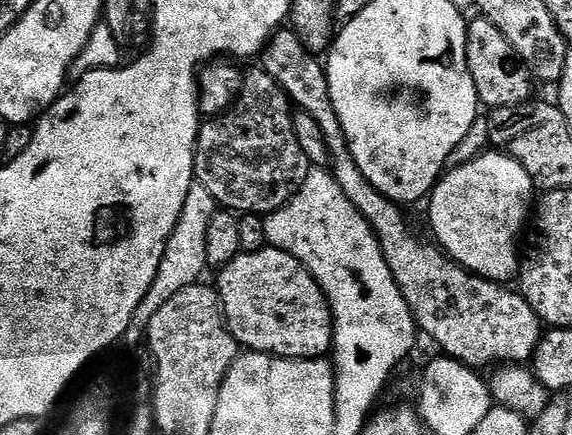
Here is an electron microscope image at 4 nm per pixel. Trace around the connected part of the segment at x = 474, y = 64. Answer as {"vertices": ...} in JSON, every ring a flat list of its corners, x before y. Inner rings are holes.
{"vertices":[[484,17,470,20,466,33,466,65,477,87,480,104,487,109,500,109,526,104,532,98,534,80,530,70,517,59,511,44]]}

